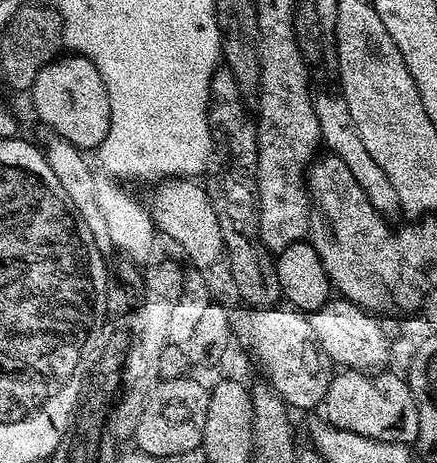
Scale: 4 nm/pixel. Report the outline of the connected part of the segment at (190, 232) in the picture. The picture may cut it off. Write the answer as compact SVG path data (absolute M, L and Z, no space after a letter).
M162 180L153 187L154 206L152 205L152 217L155 227L162 230L175 242L182 246L186 253L189 265L194 268L207 268L214 266L224 258L222 249L222 237L220 236L220 224L216 220L216 212L210 203L210 197L206 195L205 185L198 186L194 180Z

